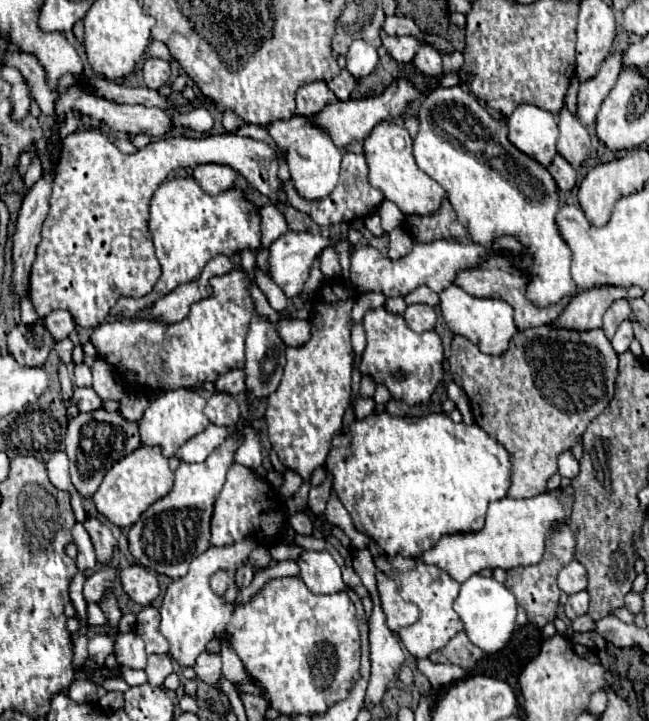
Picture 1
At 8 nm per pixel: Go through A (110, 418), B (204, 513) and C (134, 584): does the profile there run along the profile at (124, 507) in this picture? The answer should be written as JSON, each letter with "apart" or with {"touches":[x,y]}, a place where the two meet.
{"A":{"touches":[112,465]},"B":{"touches":[154,501]},"C":"apart"}

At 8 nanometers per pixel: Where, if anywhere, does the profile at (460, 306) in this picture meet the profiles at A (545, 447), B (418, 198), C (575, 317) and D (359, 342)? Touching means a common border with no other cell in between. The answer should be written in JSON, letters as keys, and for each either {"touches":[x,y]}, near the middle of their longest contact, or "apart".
{"A":{"touches":[480,349]},"B":"apart","C":"apart","D":"apart"}

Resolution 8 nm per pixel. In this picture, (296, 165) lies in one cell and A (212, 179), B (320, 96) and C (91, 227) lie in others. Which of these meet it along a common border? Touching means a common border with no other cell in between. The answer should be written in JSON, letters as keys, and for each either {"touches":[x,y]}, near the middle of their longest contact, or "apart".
{"A":"apart","B":{"touches":[302,115]},"C":{"touches":[284,148]}}

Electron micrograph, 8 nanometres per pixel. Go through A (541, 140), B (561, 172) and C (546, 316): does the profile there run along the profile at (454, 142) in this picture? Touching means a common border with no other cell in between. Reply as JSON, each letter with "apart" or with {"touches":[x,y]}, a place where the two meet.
{"A":{"touches":[520,149]},"B":{"touches":[553,177]},"C":{"touches":[527,283]}}

